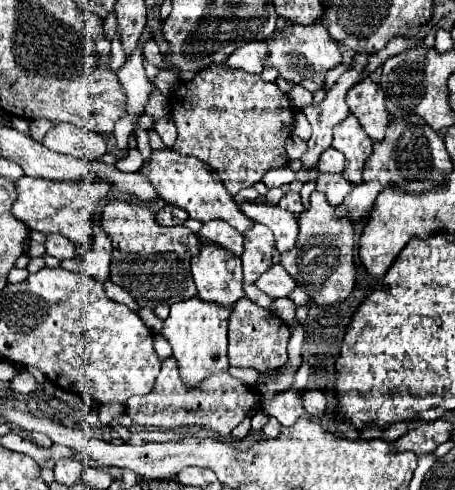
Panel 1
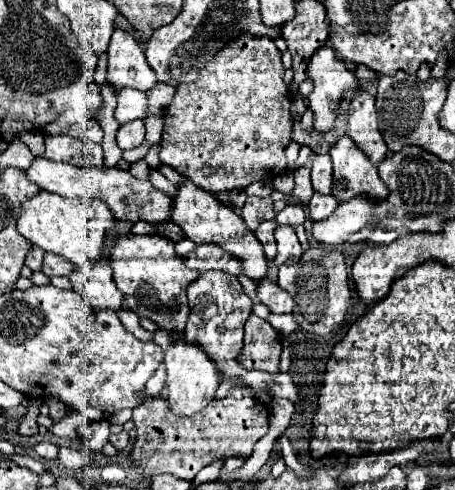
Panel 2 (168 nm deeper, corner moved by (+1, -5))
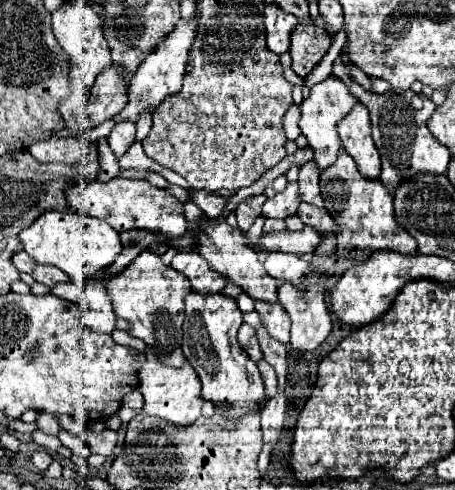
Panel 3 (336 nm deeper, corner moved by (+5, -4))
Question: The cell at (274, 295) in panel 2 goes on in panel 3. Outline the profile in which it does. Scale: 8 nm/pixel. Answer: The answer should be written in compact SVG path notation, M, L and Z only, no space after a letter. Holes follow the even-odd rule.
M255 300L255 310L261 316L261 322L265 326L265 330L279 342L289 344L289 314L285 312L285 308L281 308L281 304L265 304L265 300Z

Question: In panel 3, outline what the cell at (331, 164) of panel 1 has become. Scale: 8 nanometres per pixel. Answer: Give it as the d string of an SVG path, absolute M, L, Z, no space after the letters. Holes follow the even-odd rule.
M313 160L303 164L299 170L299 194L305 202L315 206L323 206L323 198L319 192L319 174L321 170L317 168L317 164L313 164Z

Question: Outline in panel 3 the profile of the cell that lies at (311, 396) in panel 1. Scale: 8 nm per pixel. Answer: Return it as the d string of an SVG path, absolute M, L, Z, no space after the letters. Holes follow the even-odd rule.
M191 292L185 298L185 322L183 322L183 354L201 378L201 396L211 402L231 402L235 408L227 414L229 418L239 418L251 408L261 408L265 402L263 378L257 368L245 356L245 350L237 342L237 330L243 324L243 314L237 300L221 292L213 296L199 296Z

